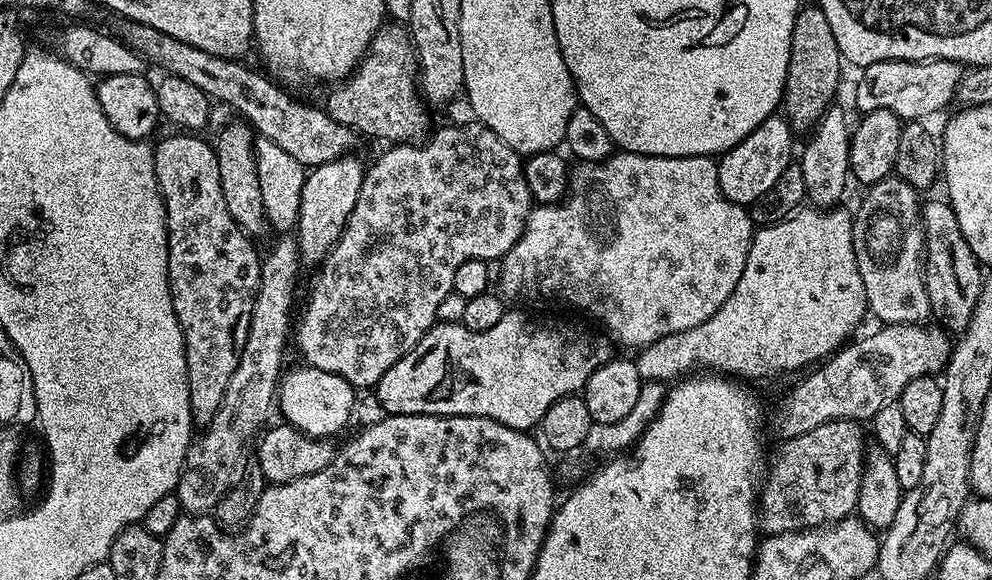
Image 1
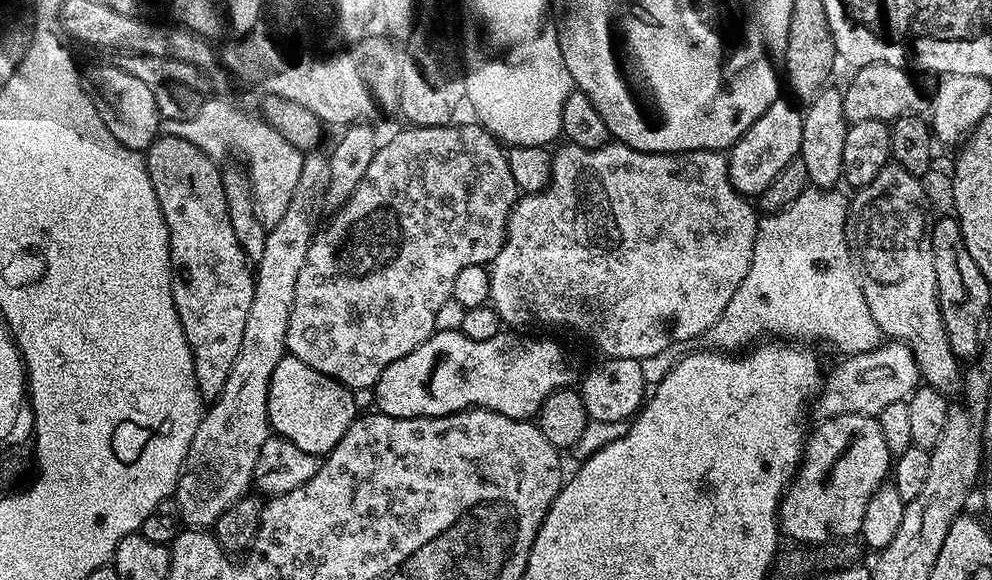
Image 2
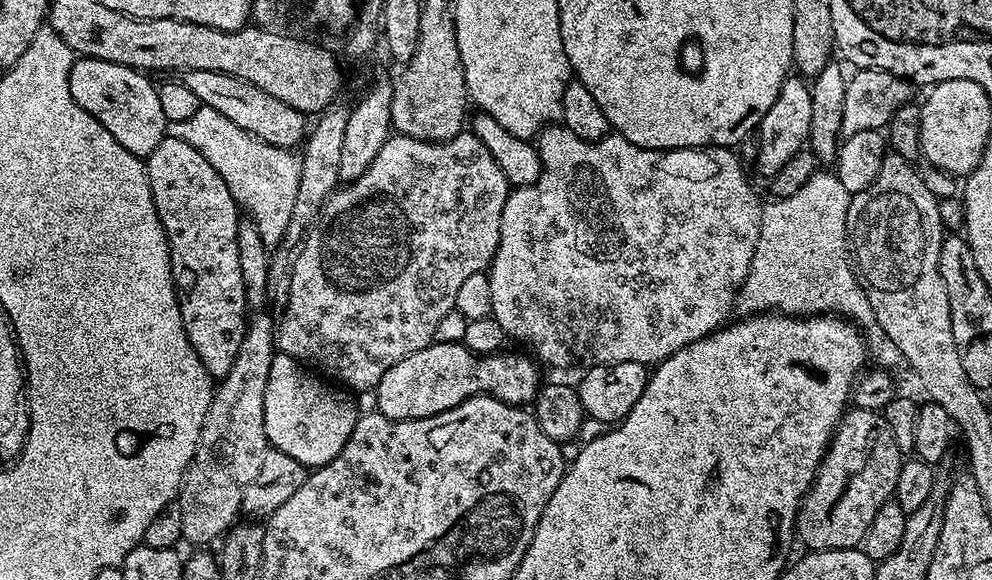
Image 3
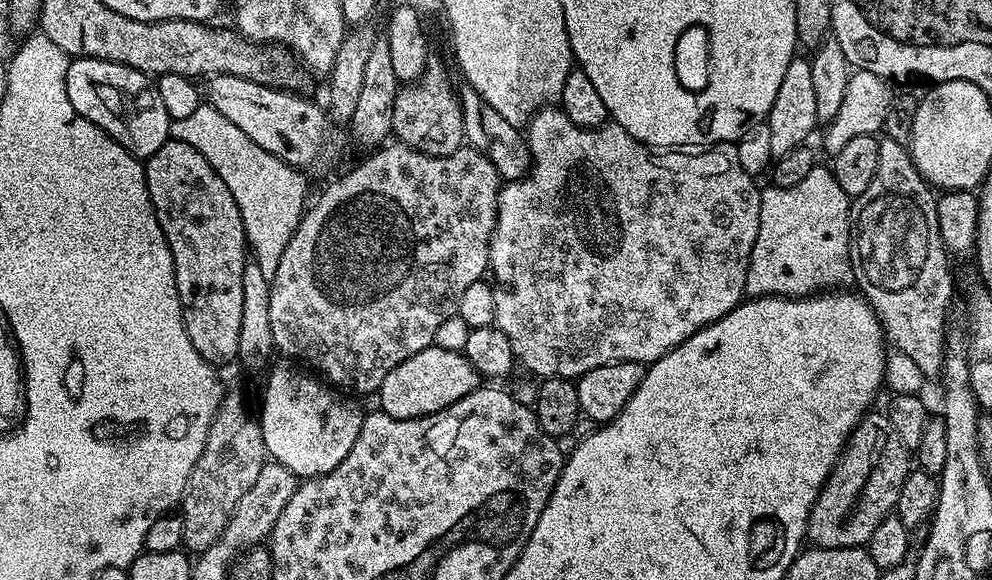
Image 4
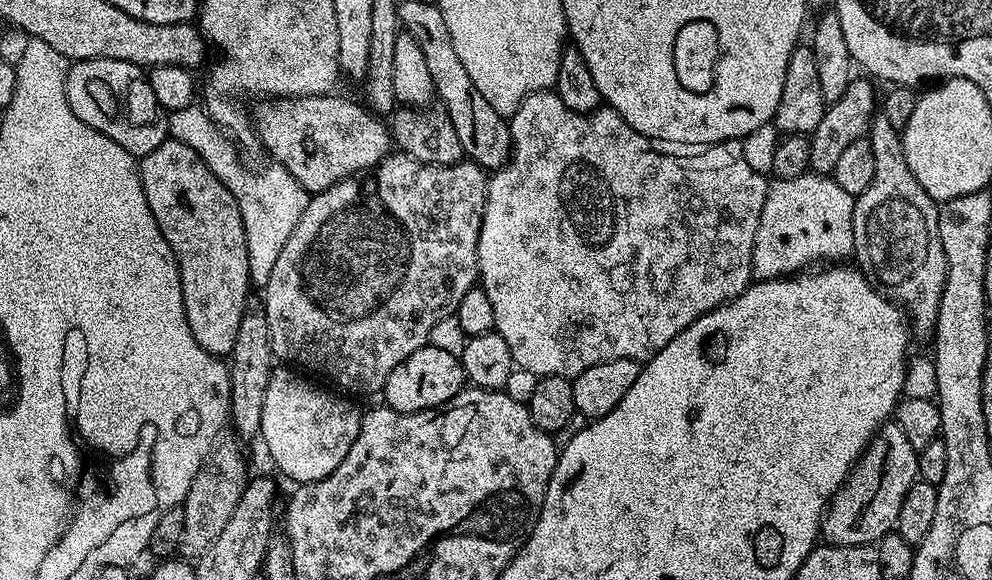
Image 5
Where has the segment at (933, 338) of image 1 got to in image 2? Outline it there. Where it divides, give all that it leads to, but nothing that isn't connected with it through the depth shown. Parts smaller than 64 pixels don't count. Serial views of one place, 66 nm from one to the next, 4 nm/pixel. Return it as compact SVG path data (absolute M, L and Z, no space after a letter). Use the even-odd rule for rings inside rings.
M881 342L874 350L866 350L853 356L844 356L841 361L841 364L829 376L827 373L822 387L815 397L814 408L816 404L817 417L827 418L842 414L866 414L879 417L880 412L886 410L886 406L890 406L890 402L907 400L921 383L920 367L916 364L914 354L899 342Z

